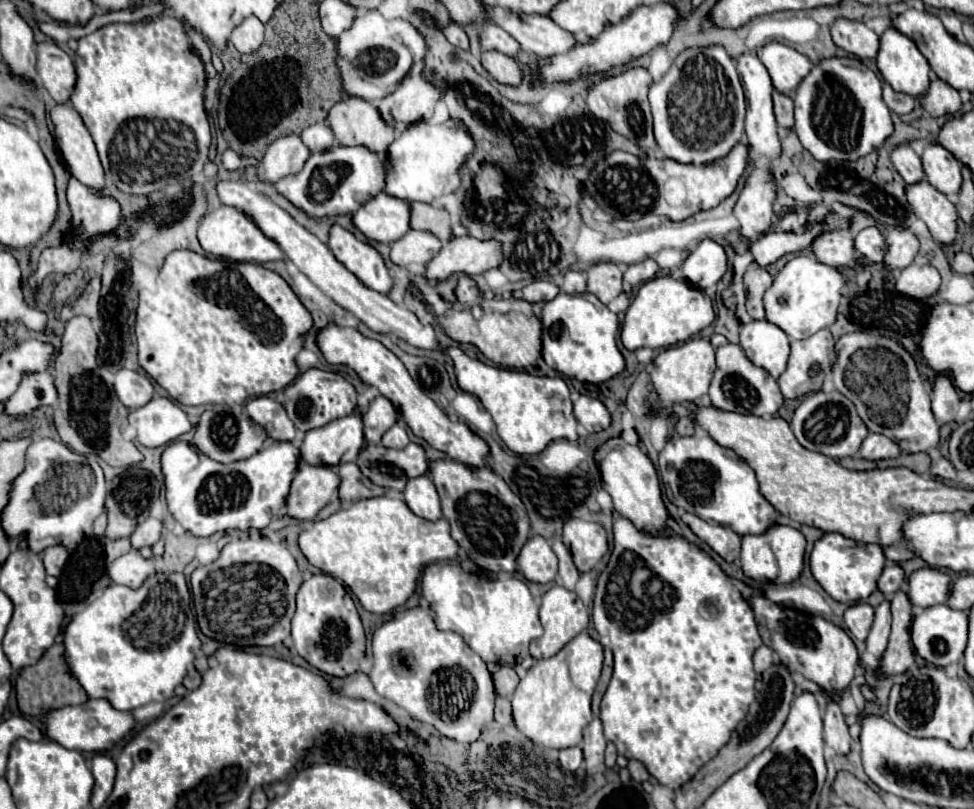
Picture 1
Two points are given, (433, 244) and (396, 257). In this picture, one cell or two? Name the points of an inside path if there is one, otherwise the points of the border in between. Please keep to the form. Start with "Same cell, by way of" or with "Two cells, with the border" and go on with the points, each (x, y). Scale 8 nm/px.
Same cell, by way of (413, 250)

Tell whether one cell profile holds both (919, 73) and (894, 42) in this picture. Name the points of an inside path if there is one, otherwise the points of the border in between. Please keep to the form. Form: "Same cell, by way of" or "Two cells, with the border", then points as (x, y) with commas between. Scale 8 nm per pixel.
Same cell, by way of (904, 59)

